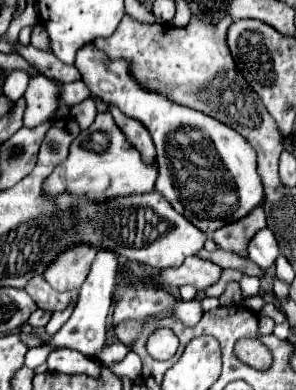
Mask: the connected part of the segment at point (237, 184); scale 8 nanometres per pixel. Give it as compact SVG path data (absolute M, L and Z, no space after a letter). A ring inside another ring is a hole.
M84 45L76 53L78 71L86 87L108 105L118 105L128 117L142 121L152 139L158 159L156 189L170 205L204 233L238 221L248 215L264 197L264 187L256 173L254 147L234 129L200 111L176 105L162 95L144 91L128 71L126 61L110 61L102 51ZM200 165L212 165L204 169Z

